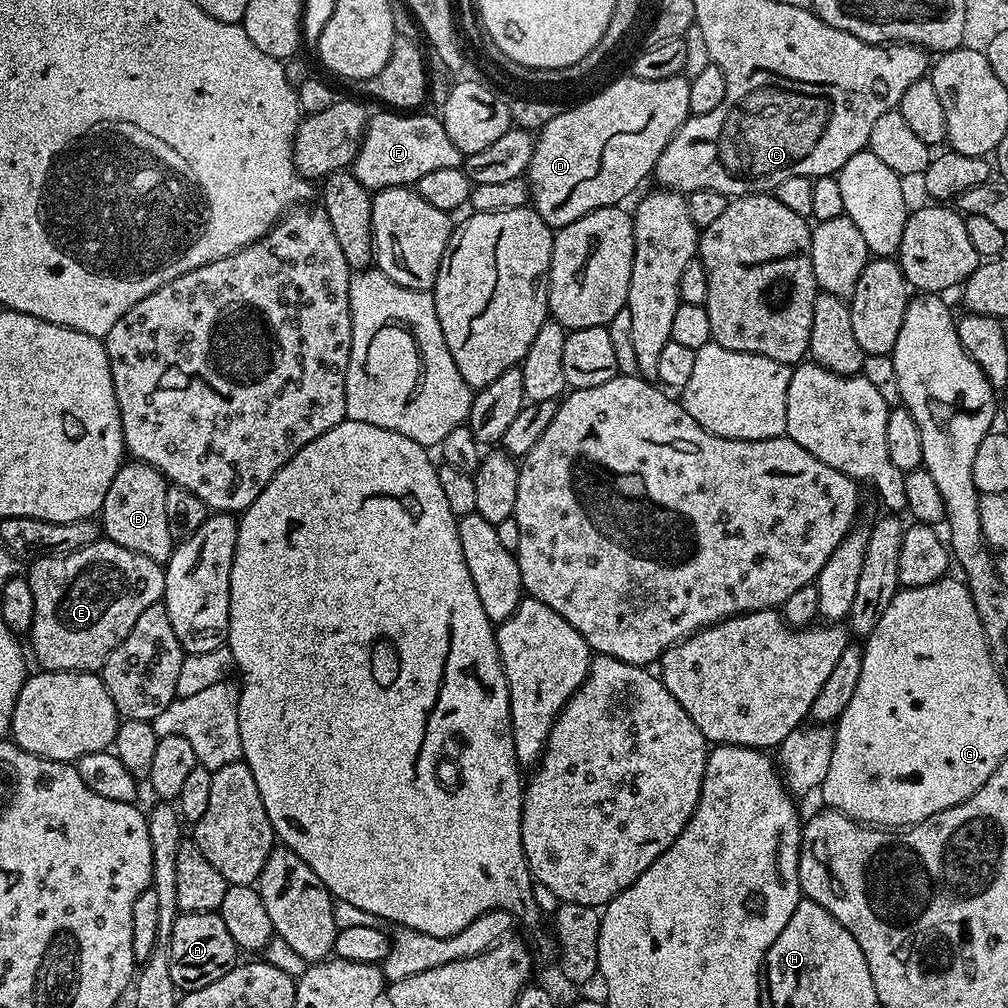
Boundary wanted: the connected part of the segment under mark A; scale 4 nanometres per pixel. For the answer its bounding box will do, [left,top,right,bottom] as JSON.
[170,912,238,993]

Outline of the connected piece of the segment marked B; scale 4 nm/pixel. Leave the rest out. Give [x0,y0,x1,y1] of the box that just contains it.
[102,459,174,565]

